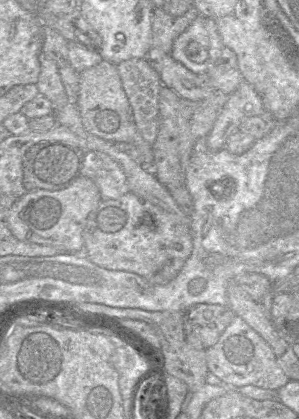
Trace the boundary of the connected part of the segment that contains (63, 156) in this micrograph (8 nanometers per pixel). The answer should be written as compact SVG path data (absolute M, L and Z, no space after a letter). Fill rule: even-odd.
M41 142L29 148L23 158L23 185L27 192L33 190L59 191L70 186L81 176L85 152L62 142Z

